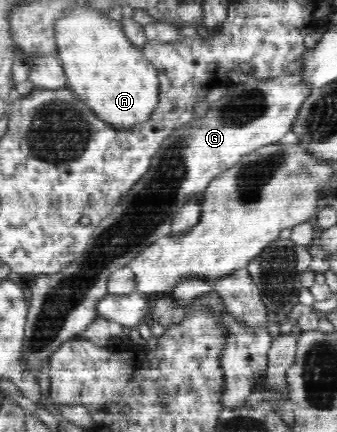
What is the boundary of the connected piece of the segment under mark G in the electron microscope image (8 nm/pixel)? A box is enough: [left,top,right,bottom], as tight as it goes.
[22,75,313,371]

